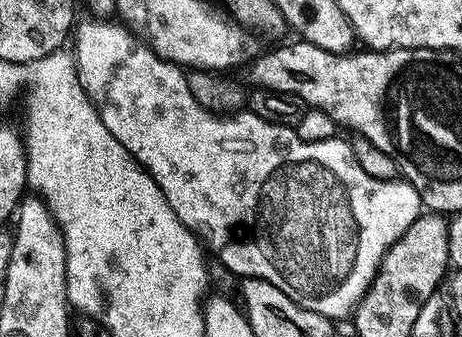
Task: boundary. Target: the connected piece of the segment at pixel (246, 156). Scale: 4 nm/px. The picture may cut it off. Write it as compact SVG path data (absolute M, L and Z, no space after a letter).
M100 16L89 17L85 22L77 21L74 26L74 42L76 38L74 57L78 80L88 99L96 106L98 116L102 124L106 124L110 136L114 136L114 140L118 140L118 144L122 144L122 148L126 148L126 152L132 154L140 168L152 177L154 184L158 184L174 216L185 228L193 231L209 251L212 249L216 253L217 260L230 273L236 274L235 276L266 280L274 284L274 288L286 292L286 296L290 296L290 300L294 300L302 308L310 308L310 312L318 312L333 320L344 318L347 314L349 317L380 270L380 261L384 253L400 239L402 232L406 232L406 228L410 228L410 224L414 224L414 220L420 217L422 203L415 188L405 180L375 179L368 176L359 167L358 161L354 158L354 152L351 151L349 143L343 137L303 142L293 127L282 126L279 122L267 122L265 118L259 118L257 114L251 112L237 112L231 116L212 113L202 104L198 104L198 100L194 100L184 79L185 71L175 62L167 62L165 58L161 58L139 33L133 32L120 20L105 20Z

